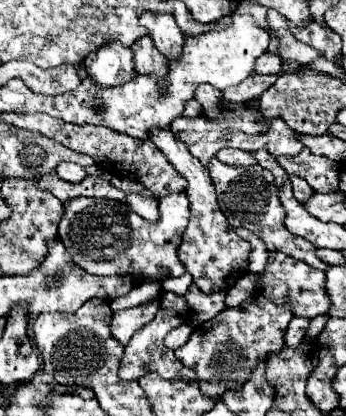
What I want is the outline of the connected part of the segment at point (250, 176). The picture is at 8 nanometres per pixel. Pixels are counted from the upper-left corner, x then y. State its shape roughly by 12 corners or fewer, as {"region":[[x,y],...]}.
{"region":[[208,163],[228,223],[268,251],[326,271],[310,241],[282,225],[274,175]]}

